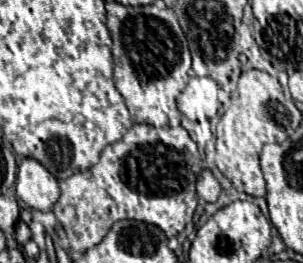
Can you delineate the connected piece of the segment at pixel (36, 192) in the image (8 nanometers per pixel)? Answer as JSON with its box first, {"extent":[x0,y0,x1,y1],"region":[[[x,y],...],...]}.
{"extent":[16,158,60,212],"region":[[[24,158],[16,174],[16,196],[30,208],[48,212],[60,196],[58,180],[34,158]]]}

